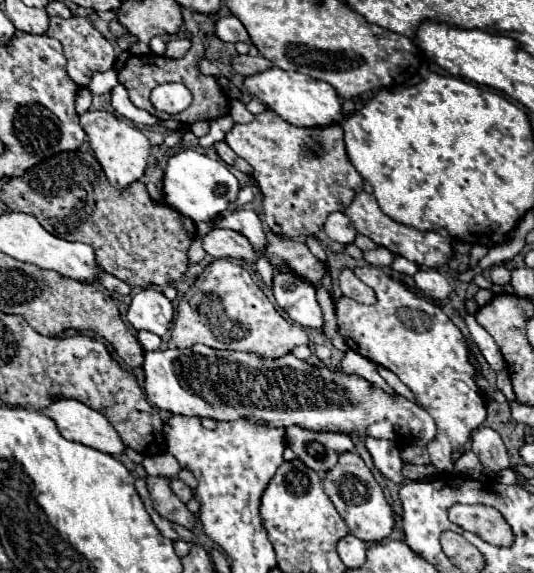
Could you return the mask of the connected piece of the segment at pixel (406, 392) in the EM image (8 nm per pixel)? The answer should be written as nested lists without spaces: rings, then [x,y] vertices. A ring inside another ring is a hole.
[[[379,366],[379,374],[387,380],[387,384],[399,394],[399,396],[403,396],[403,398],[407,398],[407,400],[411,400],[411,402],[417,402],[417,398],[415,398],[415,394],[397,378],[397,374],[395,372],[391,372],[391,370],[387,370],[387,368],[383,368],[383,366]]]

